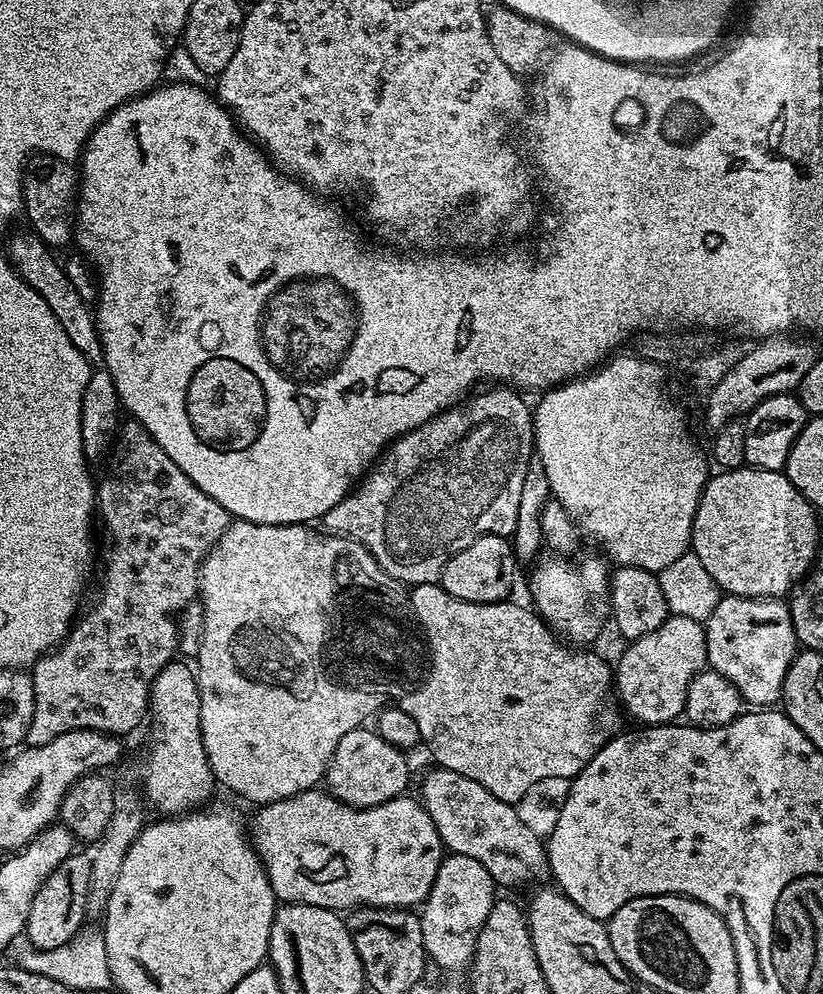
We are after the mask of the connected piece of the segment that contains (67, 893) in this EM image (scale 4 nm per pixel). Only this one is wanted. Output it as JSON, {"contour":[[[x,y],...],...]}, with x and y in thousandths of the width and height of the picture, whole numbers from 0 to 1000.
{"contour":[[[89,859],[78,864],[51,887],[46,899],[41,901],[41,911],[36,911],[36,924],[32,935],[32,946],[40,955],[66,956],[85,949],[103,933],[106,923],[106,897],[109,895],[111,863],[107,859]]]}

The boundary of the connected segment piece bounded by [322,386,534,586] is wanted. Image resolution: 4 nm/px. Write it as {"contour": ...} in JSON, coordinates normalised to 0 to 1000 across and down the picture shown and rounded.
{"contour":[[[593,388],[583,393],[570,397],[563,404],[555,405],[541,414],[533,414],[529,421],[519,423],[513,430],[498,433],[492,439],[476,444],[433,490],[391,521],[392,534],[405,539],[425,539],[431,546],[445,549],[445,553],[450,553],[452,562],[459,565],[459,569],[464,569],[469,577],[474,577],[492,590],[531,587],[542,565],[547,565],[547,561],[557,557],[557,553],[571,549],[571,545],[576,545],[582,539],[621,540],[629,525],[629,504],[634,501],[634,484],[639,482],[643,465],[649,462],[648,411],[632,399],[635,397],[621,388]]]}

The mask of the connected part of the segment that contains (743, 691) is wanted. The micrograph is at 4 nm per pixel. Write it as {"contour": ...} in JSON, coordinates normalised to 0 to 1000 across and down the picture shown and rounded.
{"contour":[[[876,599],[855,628],[855,637],[859,671],[885,683],[904,706],[914,710],[938,710],[942,704],[944,707],[949,703],[955,674],[960,674],[970,655],[962,614],[951,603]]]}

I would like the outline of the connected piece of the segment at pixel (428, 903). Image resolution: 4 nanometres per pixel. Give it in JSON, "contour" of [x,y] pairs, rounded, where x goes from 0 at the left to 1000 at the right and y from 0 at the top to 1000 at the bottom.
{"contour":[[[541,860],[509,919],[515,957],[524,967],[547,978],[565,977],[570,973],[578,958],[580,940],[603,906],[600,895],[601,885],[583,867],[570,860]]]}

